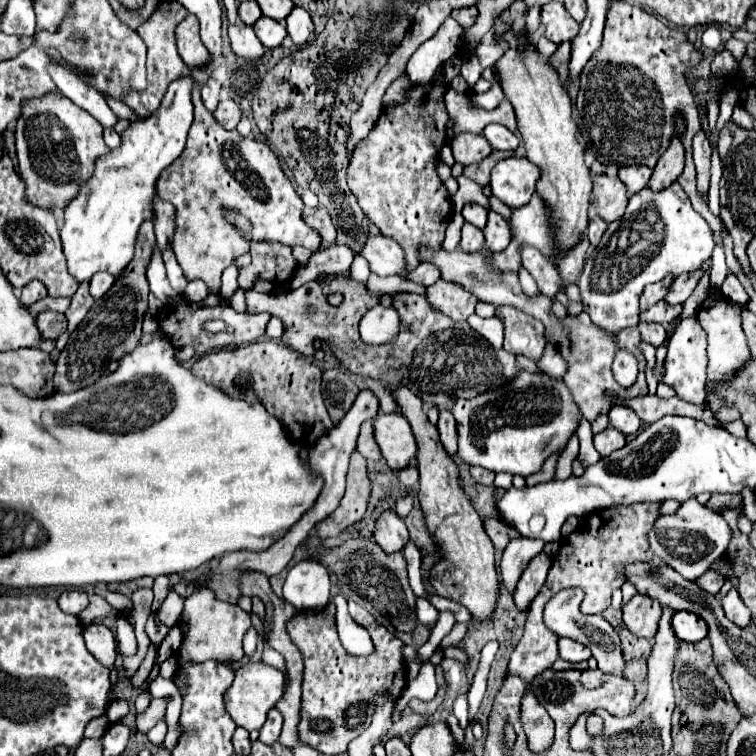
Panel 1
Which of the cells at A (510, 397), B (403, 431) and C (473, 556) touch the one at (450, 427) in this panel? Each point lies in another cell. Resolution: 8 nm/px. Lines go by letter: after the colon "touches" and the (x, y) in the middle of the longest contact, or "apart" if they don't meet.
A: touches (456, 429)
B: apart
C: touches (442, 442)

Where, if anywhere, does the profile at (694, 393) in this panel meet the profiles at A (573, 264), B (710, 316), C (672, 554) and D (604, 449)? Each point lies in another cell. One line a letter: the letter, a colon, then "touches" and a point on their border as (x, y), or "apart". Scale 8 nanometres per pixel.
A: apart
B: touches (707, 355)
C: apart
D: apart

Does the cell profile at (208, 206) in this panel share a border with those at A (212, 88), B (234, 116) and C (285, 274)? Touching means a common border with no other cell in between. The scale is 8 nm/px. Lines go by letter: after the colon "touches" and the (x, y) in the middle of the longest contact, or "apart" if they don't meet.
A: touches (202, 100)
B: touches (220, 124)
C: touches (272, 241)

